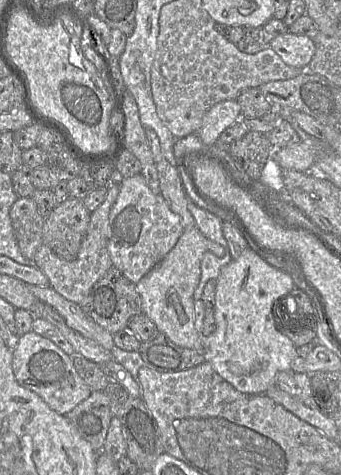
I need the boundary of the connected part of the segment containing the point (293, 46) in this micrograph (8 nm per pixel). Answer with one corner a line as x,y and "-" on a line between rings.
290,32
273,38
269,43
269,47
280,56
286,65
302,70
307,70
307,65
315,53
313,39

